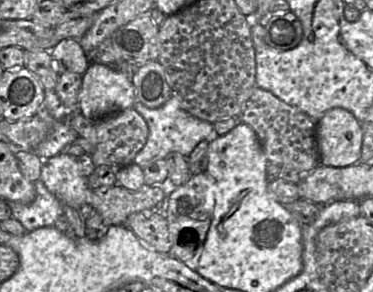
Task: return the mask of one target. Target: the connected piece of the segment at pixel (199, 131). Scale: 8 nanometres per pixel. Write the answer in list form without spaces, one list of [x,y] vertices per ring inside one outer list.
[[[171,96],[158,108],[148,108],[139,101],[135,102],[133,108],[142,116],[148,126],[147,141],[133,160],[141,168],[145,168],[155,160],[166,159],[173,152],[188,157],[201,141],[209,140],[214,136],[214,124],[187,113],[174,96]]]

